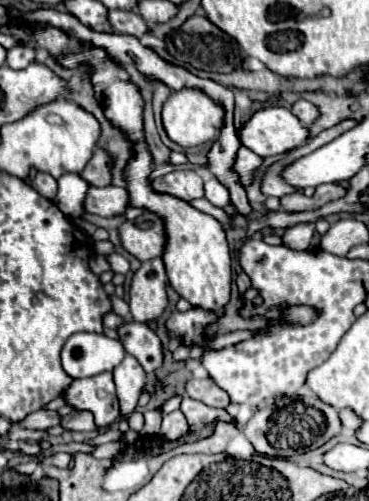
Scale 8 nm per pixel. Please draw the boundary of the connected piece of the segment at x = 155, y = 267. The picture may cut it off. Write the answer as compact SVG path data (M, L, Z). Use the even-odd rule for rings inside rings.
M162 258L142 262L130 286L130 312L136 322L156 320L168 306L166 272Z

